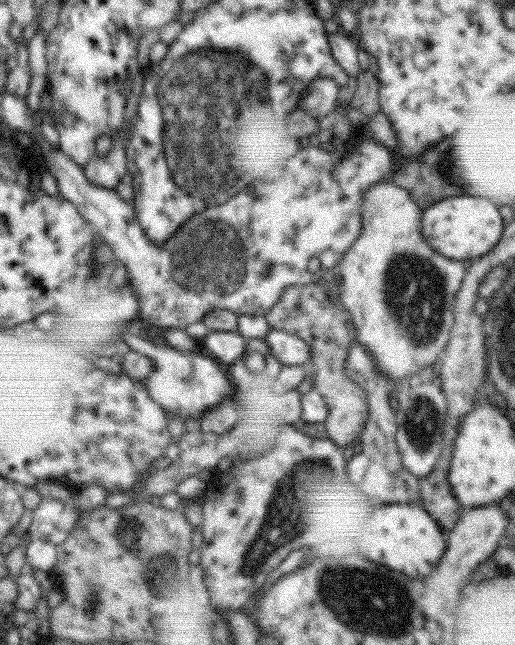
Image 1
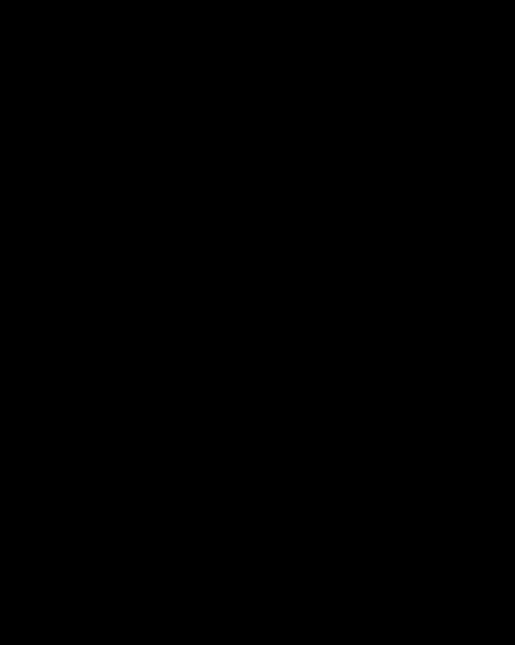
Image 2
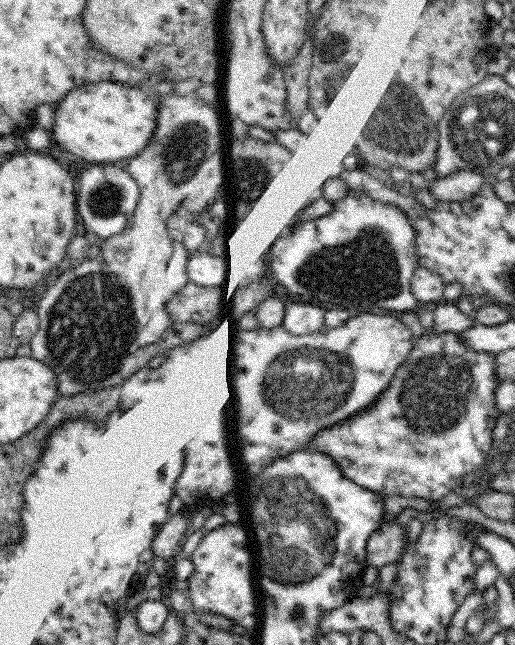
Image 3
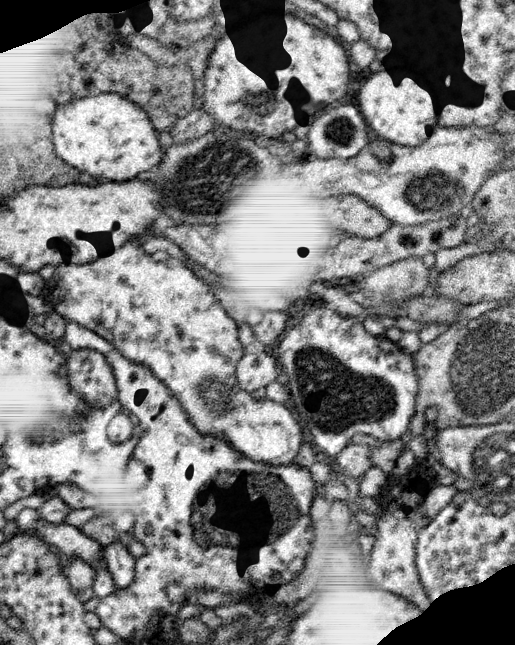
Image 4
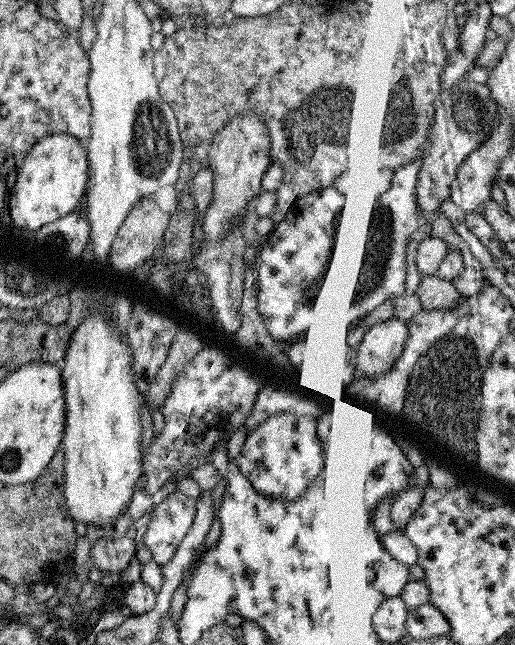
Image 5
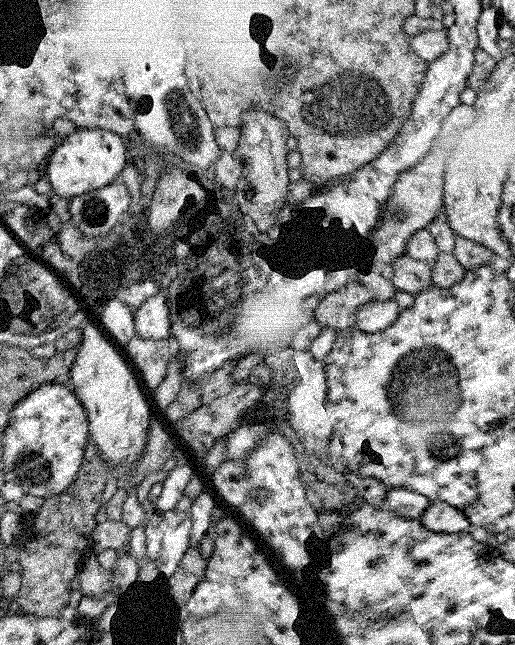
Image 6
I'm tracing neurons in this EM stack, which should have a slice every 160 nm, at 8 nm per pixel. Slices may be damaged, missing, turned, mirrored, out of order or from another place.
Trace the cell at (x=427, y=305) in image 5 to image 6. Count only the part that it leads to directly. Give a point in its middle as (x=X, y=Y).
(x=412, y=277)

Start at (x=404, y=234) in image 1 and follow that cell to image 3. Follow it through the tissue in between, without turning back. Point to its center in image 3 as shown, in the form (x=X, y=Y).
(x=100, y=312)

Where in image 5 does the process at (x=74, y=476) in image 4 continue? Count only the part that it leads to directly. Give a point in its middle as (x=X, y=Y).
(x=277, y=563)

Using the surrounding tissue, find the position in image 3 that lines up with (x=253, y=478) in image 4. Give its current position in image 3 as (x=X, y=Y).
(x=408, y=373)

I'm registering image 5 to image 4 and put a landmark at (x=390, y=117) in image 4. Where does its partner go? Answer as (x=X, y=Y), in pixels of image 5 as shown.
(x=60, y=189)

